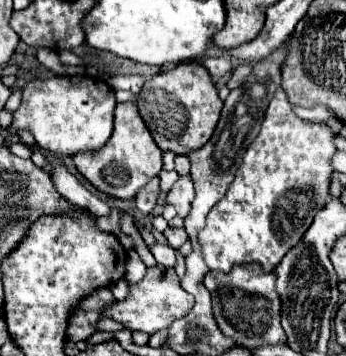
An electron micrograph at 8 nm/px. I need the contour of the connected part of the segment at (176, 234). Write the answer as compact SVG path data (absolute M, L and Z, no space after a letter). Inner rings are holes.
M168 227L168 229L164 231L164 235L166 235L166 239L168 239L168 245L170 245L170 247L174 247L174 249L182 247L182 245L188 241L188 237L186 237L184 229L174 229L174 227Z

